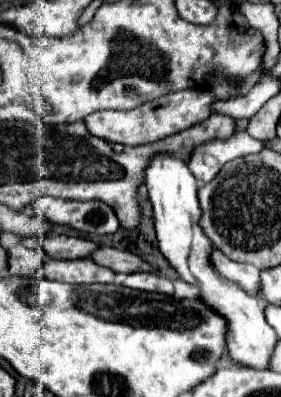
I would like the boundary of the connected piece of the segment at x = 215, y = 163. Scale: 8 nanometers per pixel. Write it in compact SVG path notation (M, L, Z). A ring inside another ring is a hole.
M241 130L229 138L213 138L197 146L191 152L187 166L199 182L209 182L223 168L223 164L247 154L255 154L261 148L265 148L265 142L251 138L247 130Z

